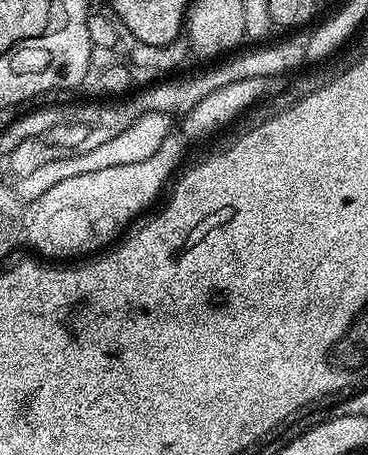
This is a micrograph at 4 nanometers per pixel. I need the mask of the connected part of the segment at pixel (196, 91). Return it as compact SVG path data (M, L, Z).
M289 38L289 48L282 48L279 42L273 42L270 48L261 48L265 46L257 46L254 48L257 48L254 50L254 52L245 52L242 54L242 56L237 56L238 54L230 55L228 58L222 59L220 62L222 64L217 64L214 66L214 68L209 68L206 70L206 72L201 72L198 74L198 76L185 76L182 78L182 80L173 80L170 82L170 84L161 84L165 82L153 82L150 83L148 86L142 87L139 90L139 98L135 98L135 102L131 102L131 106L135 108L135 106L141 106L141 108L137 108L137 110L147 110L147 114L151 114L152 112L158 112L159 114L184 114L185 112L191 110L191 106L195 106L196 103L200 102L202 98L207 98L207 94L212 94L214 90L219 90L219 86L228 86L230 82L240 82L242 78L259 78L260 76L276 76L278 74L285 74L285 71L288 70L288 68L297 68L300 69L302 65L304 65L307 61L307 42L305 38L297 39L297 38Z

